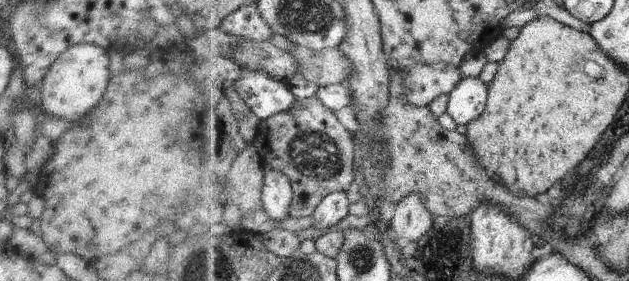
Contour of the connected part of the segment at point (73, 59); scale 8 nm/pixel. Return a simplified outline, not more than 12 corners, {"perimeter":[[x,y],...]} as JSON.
{"perimeter":[[78,43],[40,82],[37,113],[90,113],[111,79],[108,49]]}

